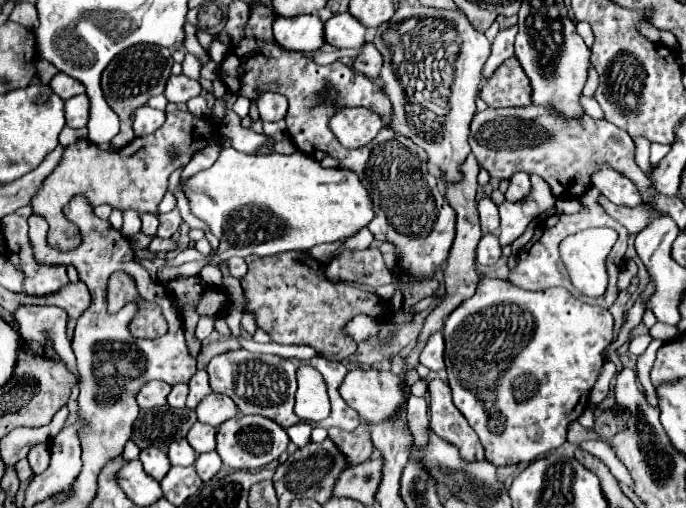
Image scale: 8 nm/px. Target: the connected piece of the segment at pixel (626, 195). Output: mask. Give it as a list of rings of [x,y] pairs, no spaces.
[[[602,164],[596,172],[592,172],[590,182],[594,188],[600,190],[600,194],[604,194],[610,202],[618,206],[636,208],[644,204],[644,198],[638,192],[636,184],[606,164]]]

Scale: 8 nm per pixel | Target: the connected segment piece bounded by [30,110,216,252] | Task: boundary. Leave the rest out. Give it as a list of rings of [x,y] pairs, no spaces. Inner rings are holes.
[[[168,112],[166,122],[146,138],[134,138],[128,146],[116,150],[116,152],[102,152],[98,150],[92,142],[82,140],[70,144],[64,154],[60,164],[54,168],[50,176],[44,178],[42,188],[32,196],[30,206],[32,212],[42,216],[50,230],[48,230],[48,246],[56,248],[60,252],[74,250],[81,243],[81,235],[75,224],[69,221],[63,208],[68,204],[68,200],[76,194],[88,196],[88,202],[92,206],[98,204],[110,204],[112,208],[126,210],[134,208],[138,212],[154,212],[160,204],[160,200],[166,194],[168,186],[168,176],[190,162],[190,158],[198,152],[198,142],[202,140],[214,142],[216,132],[210,126],[210,120],[206,118],[196,118],[190,112]],[[198,126],[198,134],[194,134],[194,128]],[[170,150],[176,150],[174,156],[170,156]]]

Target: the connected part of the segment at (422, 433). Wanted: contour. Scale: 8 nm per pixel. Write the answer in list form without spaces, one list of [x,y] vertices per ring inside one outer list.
[[[408,398],[408,428],[414,436],[414,446],[422,450],[428,444],[428,404],[424,398]]]

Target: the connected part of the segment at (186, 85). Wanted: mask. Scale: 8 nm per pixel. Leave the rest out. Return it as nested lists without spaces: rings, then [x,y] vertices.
[[[180,74],[180,76],[170,76],[170,78],[168,78],[164,96],[168,98],[168,102],[180,104],[180,102],[188,102],[190,98],[198,96],[200,90],[202,90],[202,86],[200,86],[198,80]]]

